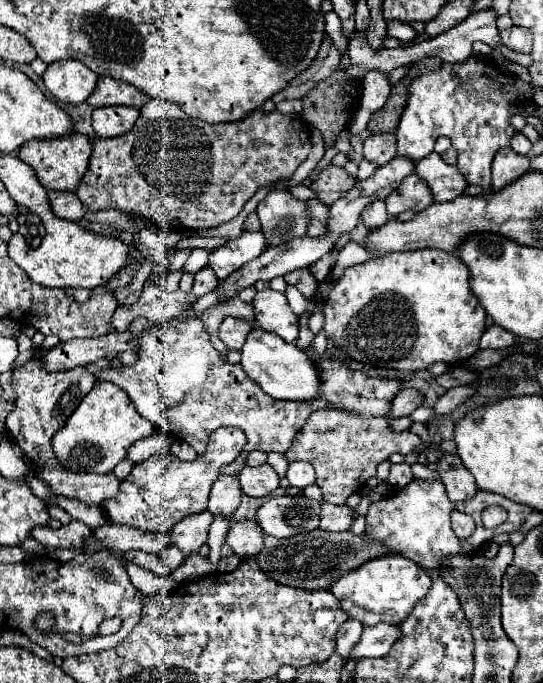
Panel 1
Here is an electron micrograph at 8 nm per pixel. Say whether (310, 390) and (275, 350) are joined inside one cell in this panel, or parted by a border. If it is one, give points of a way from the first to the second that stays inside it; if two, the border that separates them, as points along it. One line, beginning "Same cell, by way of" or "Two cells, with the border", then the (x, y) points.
Same cell, by way of (296, 369)

